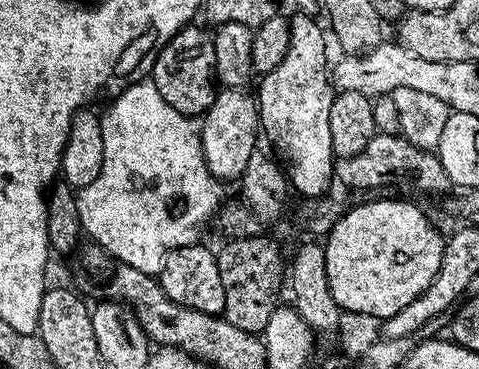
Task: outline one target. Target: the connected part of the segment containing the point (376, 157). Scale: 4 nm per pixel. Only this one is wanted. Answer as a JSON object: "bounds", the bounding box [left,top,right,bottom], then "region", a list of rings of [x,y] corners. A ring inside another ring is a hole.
{"bounds":[335,136,450,192],"region":[[[373,136],[371,142],[359,154],[338,159],[335,164],[336,183],[346,184],[349,188],[389,188],[392,184],[414,184],[421,192],[450,191],[449,175],[443,170],[443,162],[437,157],[436,151],[417,148],[407,142],[404,136]]]}

